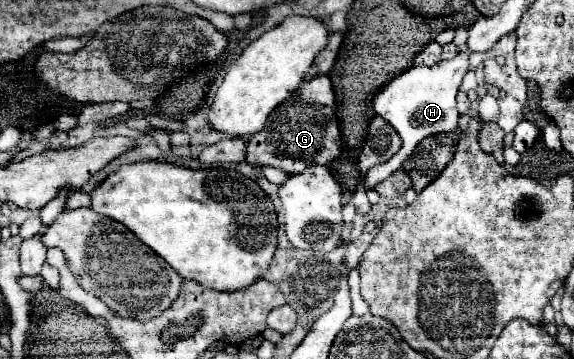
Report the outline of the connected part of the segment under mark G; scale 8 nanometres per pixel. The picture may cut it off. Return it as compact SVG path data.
M326 74L302 82L302 86L272 110L266 126L248 140L246 162L252 166L272 166L290 174L300 174L308 166L328 166L340 156L340 128L336 116L336 96Z

